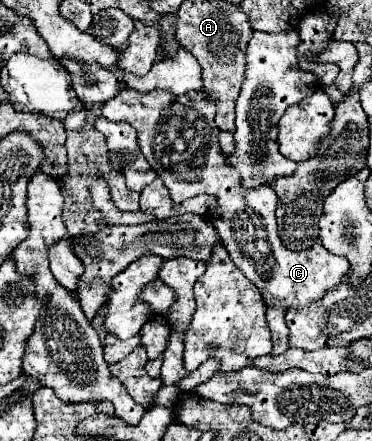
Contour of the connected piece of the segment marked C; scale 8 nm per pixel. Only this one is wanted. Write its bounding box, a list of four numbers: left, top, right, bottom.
[101,89,349,309]

